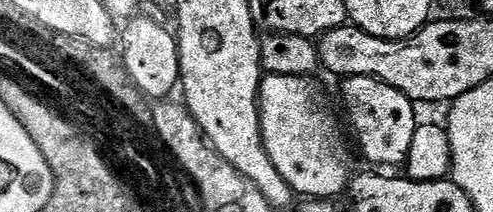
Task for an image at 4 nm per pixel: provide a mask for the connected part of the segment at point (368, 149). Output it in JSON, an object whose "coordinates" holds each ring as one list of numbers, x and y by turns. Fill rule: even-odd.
{"coordinates":[[351,75,343,78,342,103,346,106,346,115,350,118,350,127,358,138,358,147,362,155,370,163,375,163,378,169,400,168,407,162,409,150,412,149,412,139,420,124,420,118,414,110,416,104,400,89,392,89,379,79]]}

